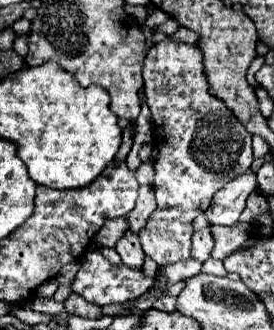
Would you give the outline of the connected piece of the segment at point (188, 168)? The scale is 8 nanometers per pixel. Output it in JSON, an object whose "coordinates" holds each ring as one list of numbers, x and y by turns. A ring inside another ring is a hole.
{"coordinates":[[163,39,161,43,153,45,149,51,149,63,145,63,143,79,145,79,145,99,153,113,155,123,155,143,159,147,159,157,155,161,155,195,157,195,157,209,151,215,147,227,139,233,143,251,151,257,157,265,171,265,191,257,191,223,197,215,201,215,211,197,225,187,235,175,243,175,249,171,253,163,251,151,251,135,247,129,235,119,235,115,209,93,209,85,203,73,203,55,197,45,183,45,171,39]]}

